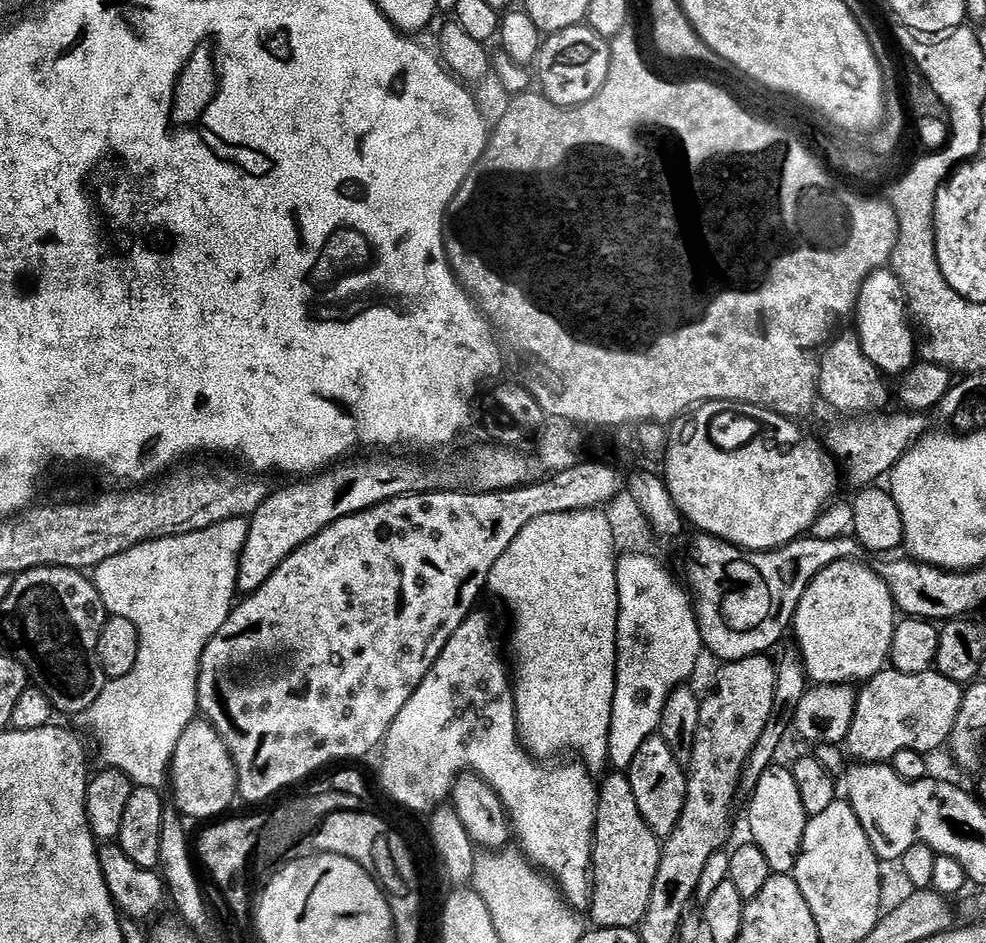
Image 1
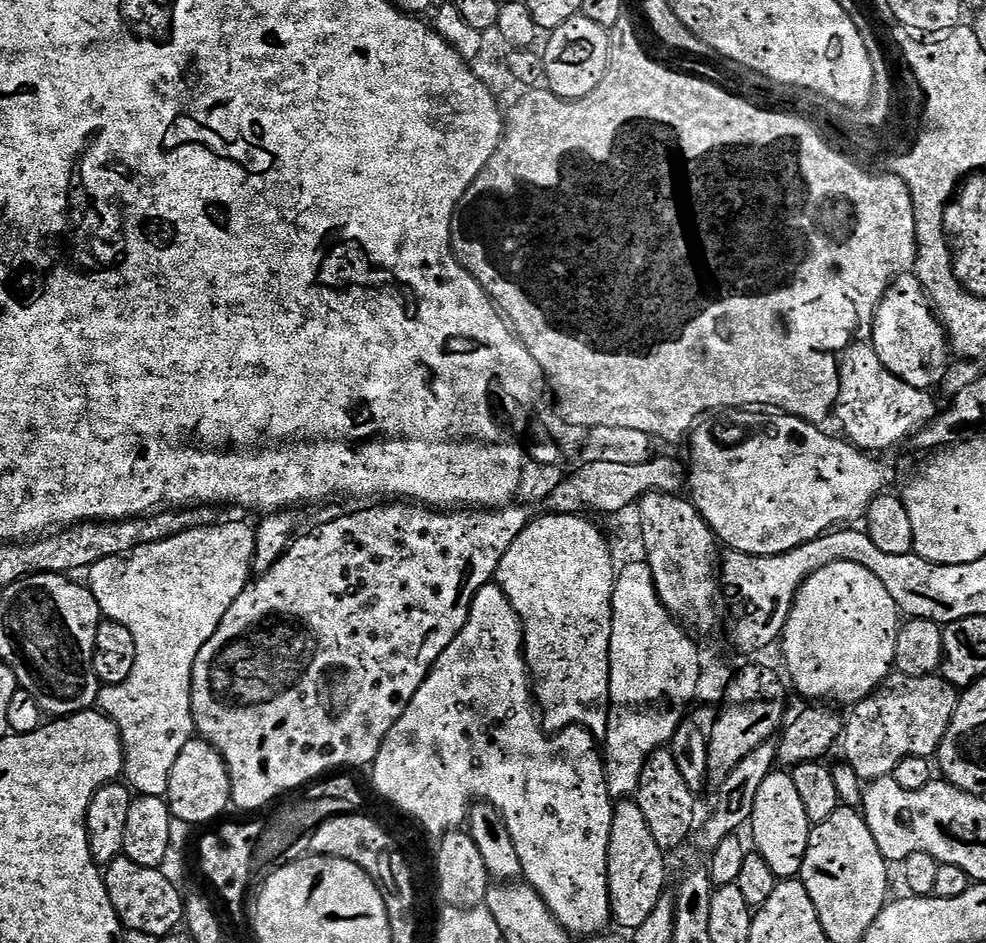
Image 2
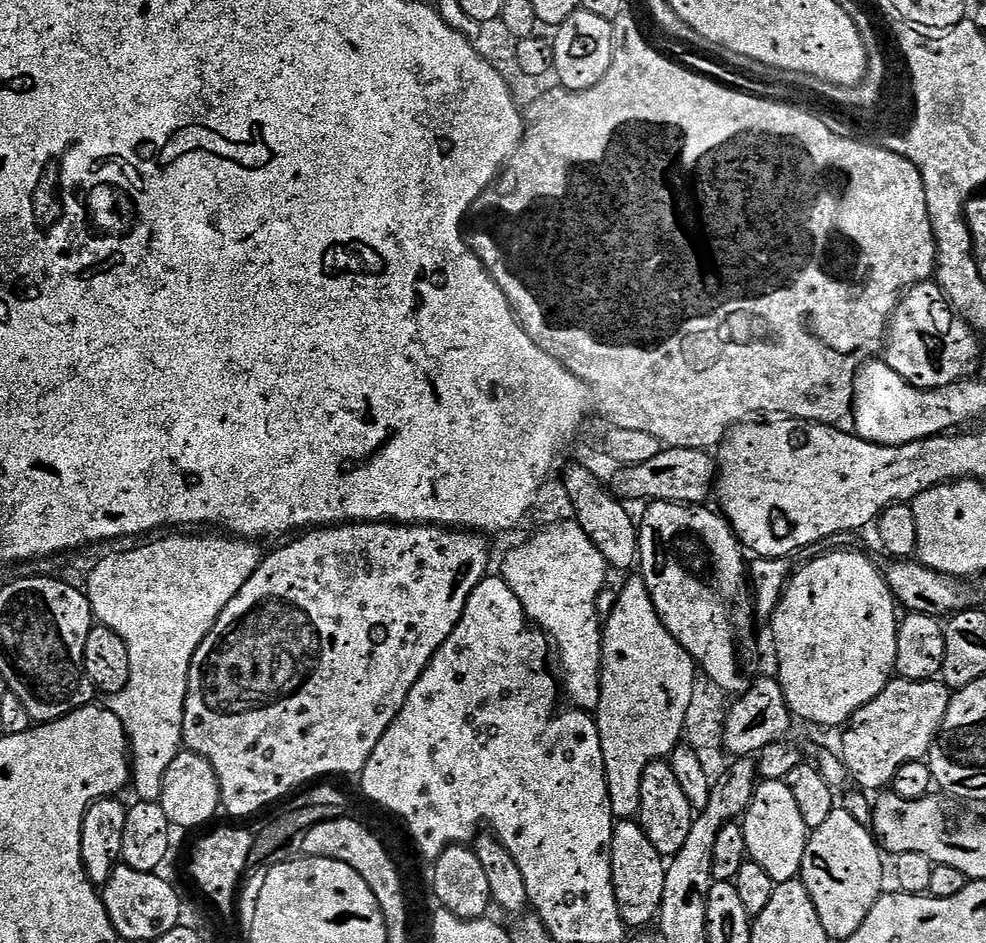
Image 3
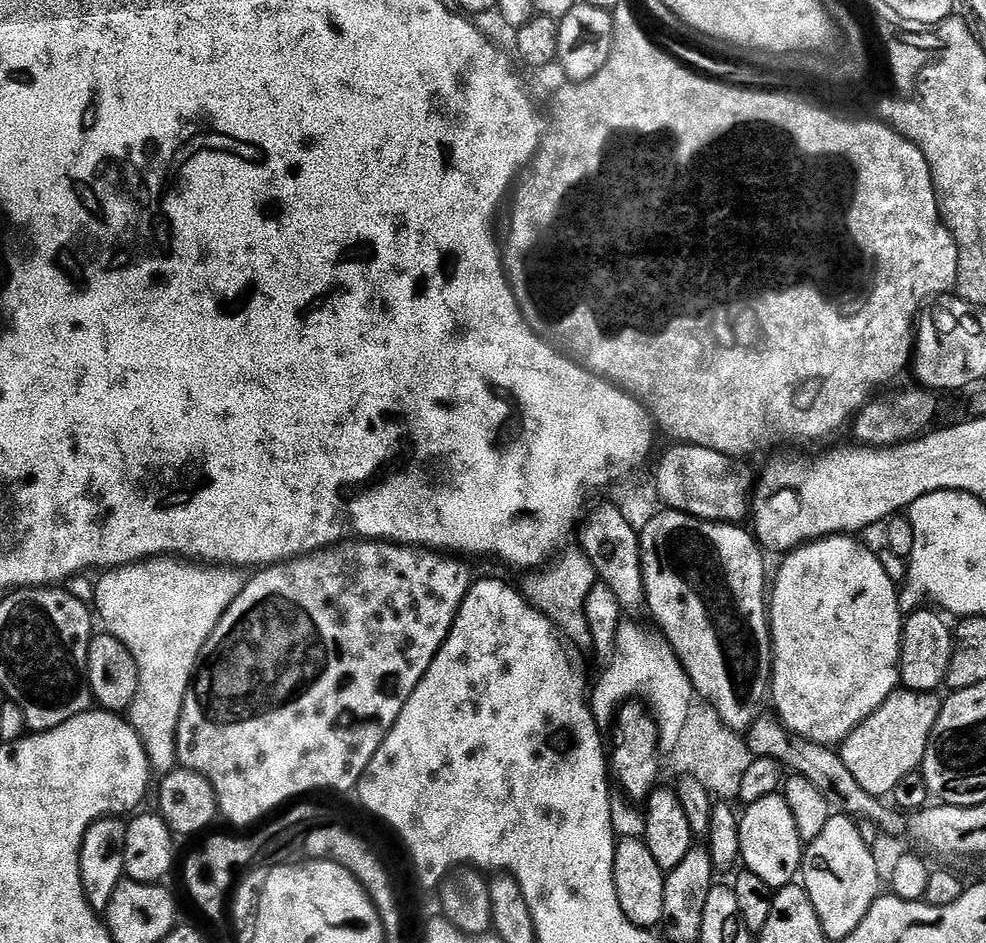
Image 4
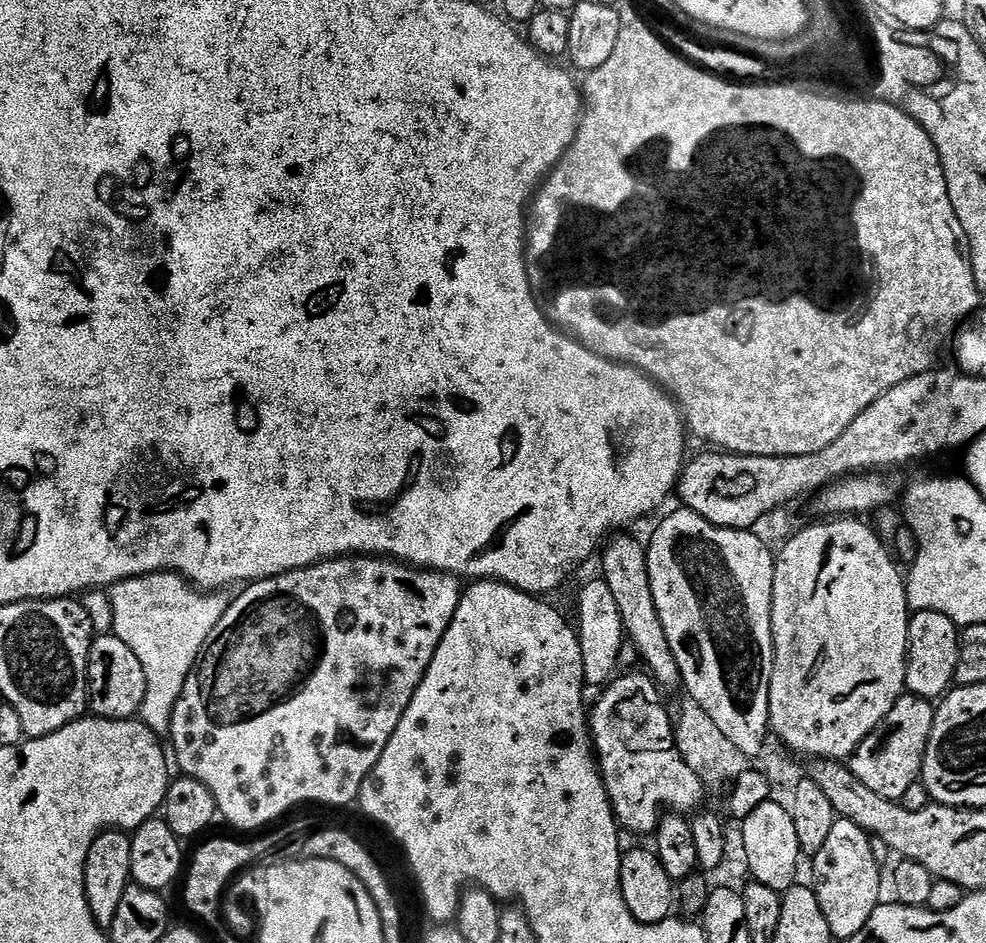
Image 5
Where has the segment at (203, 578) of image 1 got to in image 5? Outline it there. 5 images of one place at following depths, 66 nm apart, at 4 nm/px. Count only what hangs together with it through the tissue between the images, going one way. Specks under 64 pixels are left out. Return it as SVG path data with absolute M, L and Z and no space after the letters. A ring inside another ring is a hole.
M170 572L123 580L113 584L108 593L113 610L112 632L134 650L138 662L142 662L142 670L146 670L146 698L139 719L152 732L167 733L174 706L184 693L188 676L199 661L206 638L210 638L210 630L226 614L229 597L216 590L196 589Z

